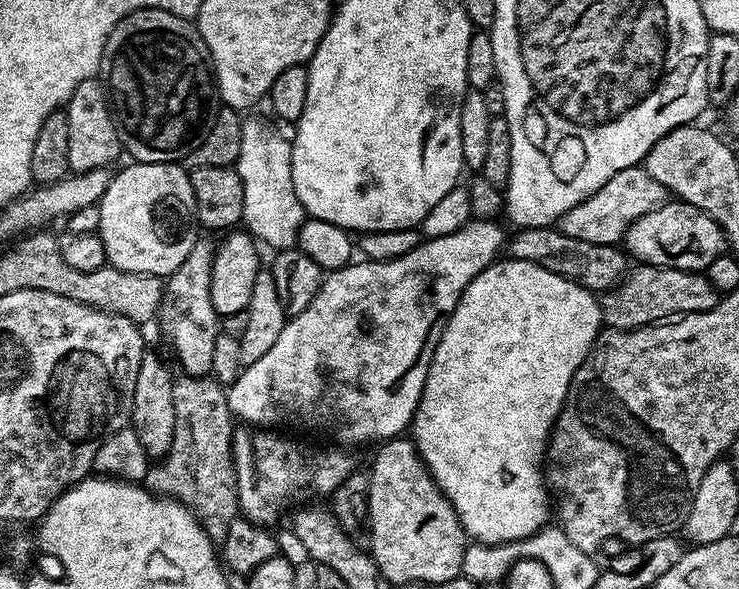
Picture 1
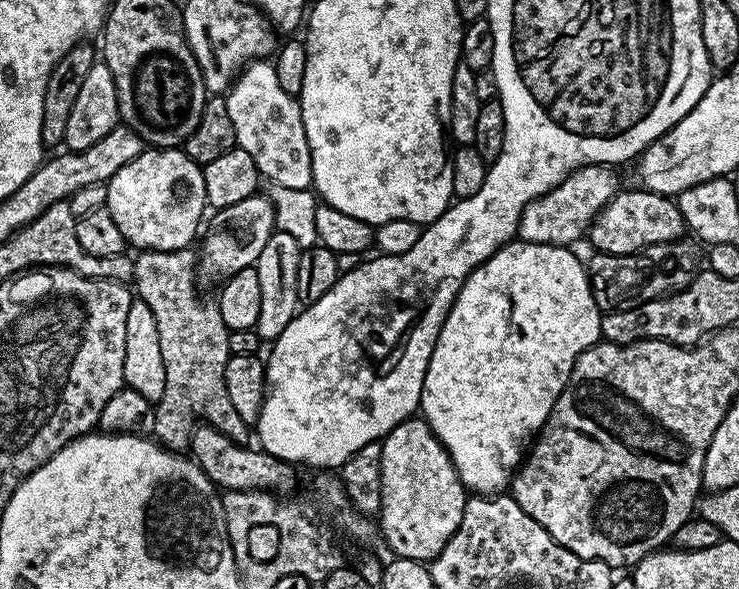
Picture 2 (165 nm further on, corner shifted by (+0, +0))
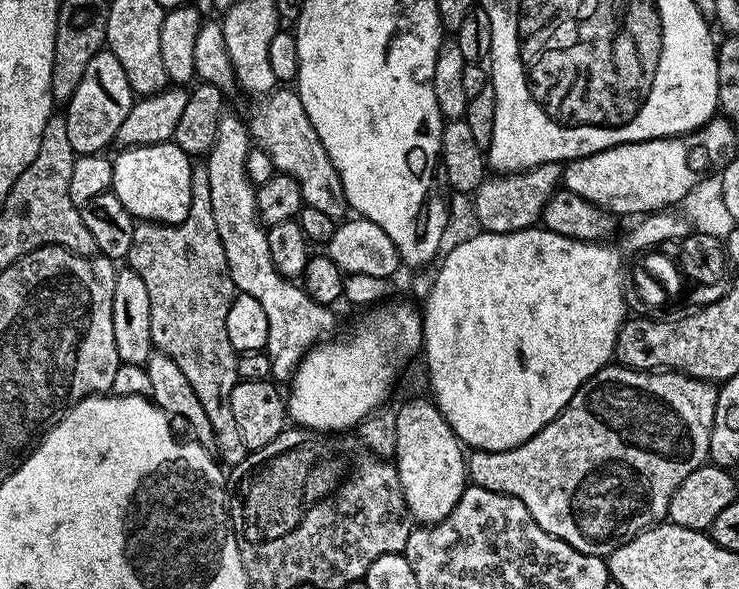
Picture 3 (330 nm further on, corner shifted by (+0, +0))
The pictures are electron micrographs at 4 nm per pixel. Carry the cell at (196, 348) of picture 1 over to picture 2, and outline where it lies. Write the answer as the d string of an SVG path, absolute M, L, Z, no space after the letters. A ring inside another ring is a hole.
M257 194L235 206L217 208L211 216L203 233L204 245L198 248L198 272L201 277L209 276L215 282L223 282L238 274L238 270L246 270L255 265L258 254L262 254L266 242L276 231L276 215L271 199L267 195Z

